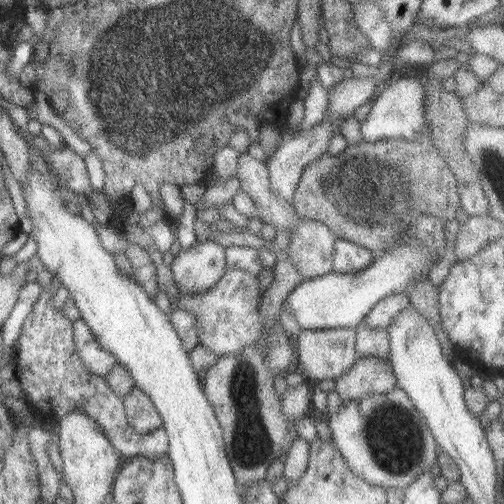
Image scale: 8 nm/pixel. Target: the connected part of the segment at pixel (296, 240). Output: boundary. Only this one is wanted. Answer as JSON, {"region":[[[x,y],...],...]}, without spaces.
{"region":[[[299,219],[284,252],[303,280],[331,271],[334,237],[319,221]]]}

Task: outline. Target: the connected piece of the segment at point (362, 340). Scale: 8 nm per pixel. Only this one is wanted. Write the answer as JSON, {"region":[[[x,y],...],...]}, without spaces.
{"region":[[[365,322],[355,328],[354,353],[356,358],[386,360],[389,352],[389,336],[386,328],[367,328]]]}

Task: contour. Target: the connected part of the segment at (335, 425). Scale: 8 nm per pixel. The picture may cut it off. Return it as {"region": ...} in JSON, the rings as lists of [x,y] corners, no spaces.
{"region":[[[393,387],[383,394],[367,394],[359,400],[341,402],[337,412],[329,414],[327,420],[330,440],[340,453],[347,469],[360,480],[382,488],[395,488],[403,490],[411,481],[422,473],[435,469],[438,449],[427,426],[420,420],[419,414],[413,408],[406,394]]]}

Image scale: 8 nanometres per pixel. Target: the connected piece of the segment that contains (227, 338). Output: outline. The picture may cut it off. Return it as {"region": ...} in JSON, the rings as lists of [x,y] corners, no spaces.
{"region":[[[226,265],[223,275],[207,291],[180,294],[177,309],[187,310],[195,316],[198,345],[219,357],[223,354],[235,354],[261,338],[263,319],[257,308],[262,295],[256,275]]]}

